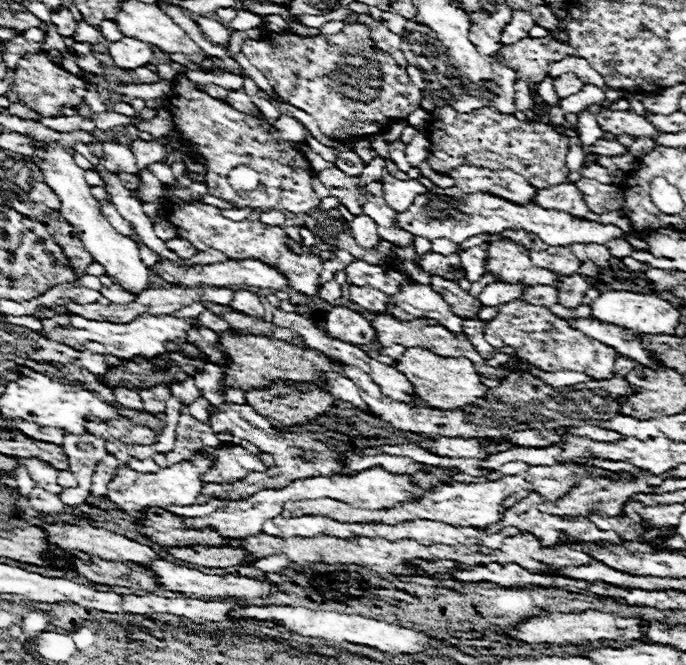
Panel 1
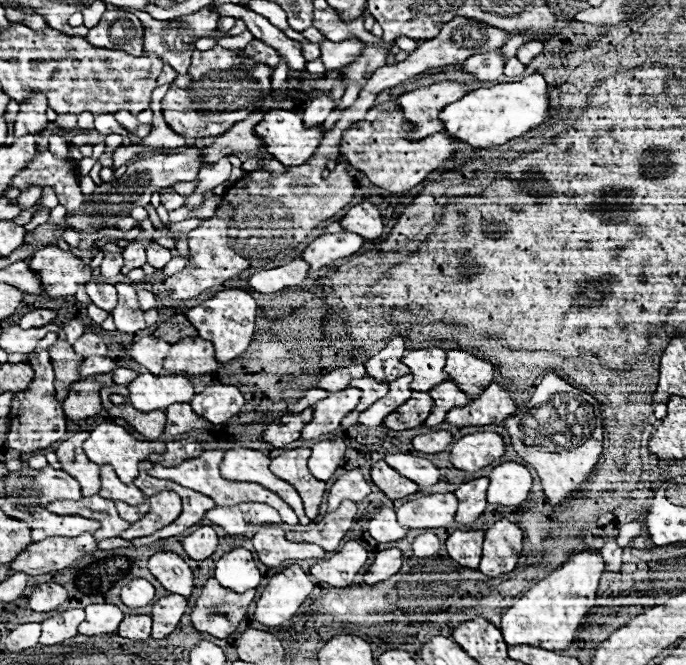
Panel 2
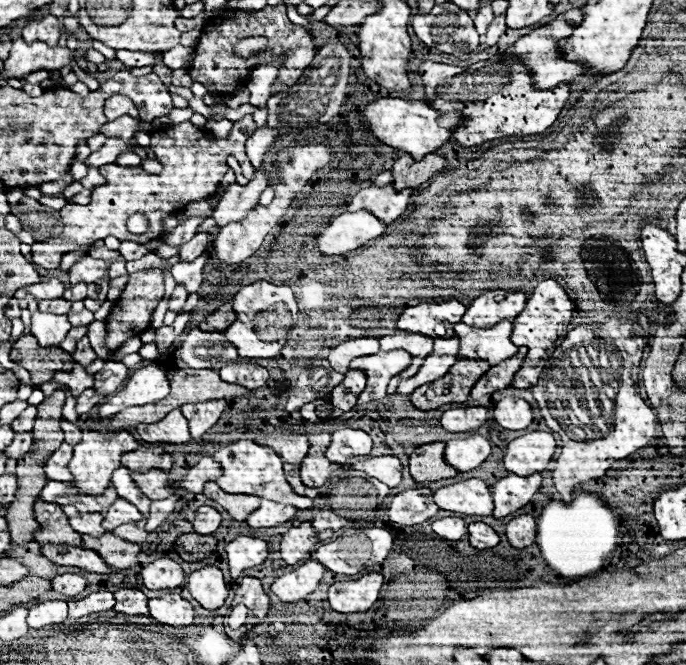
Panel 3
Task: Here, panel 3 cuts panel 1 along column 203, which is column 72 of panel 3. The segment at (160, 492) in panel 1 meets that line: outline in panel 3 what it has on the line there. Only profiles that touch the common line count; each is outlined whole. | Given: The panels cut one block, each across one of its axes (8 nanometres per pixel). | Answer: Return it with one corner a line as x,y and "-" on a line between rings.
88,431
84,433
82,442
74,446
74,456
68,464
70,472
74,474
72,486
88,496
100,496
110,486
110,476
114,468
120,468
120,456
124,452
132,452
134,448
140,448
140,444
132,438
128,432
100,433

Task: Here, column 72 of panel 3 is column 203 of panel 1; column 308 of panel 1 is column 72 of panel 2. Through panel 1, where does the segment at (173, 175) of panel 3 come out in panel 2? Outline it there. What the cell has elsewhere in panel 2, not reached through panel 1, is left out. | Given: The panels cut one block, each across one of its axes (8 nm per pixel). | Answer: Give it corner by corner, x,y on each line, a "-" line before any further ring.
58,246
40,248
30,260
30,270
36,272
50,298
74,296
78,284
86,284
92,276
90,264
84,264
72,252
64,252

